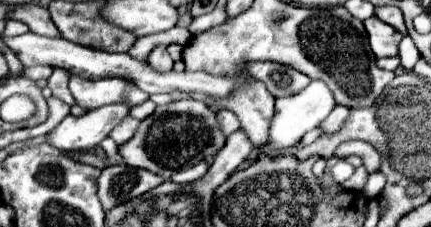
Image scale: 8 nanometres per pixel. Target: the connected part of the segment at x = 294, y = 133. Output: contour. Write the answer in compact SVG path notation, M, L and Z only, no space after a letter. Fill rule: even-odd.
M311 80L311 84L307 88L303 88L299 94L293 94L287 98L277 98L267 148L273 152L283 152L285 148L295 146L303 138L303 134L317 128L331 114L331 110L335 106L337 106L337 102L335 102L333 94L329 92L329 86L325 86L325 82L321 82L321 80Z

